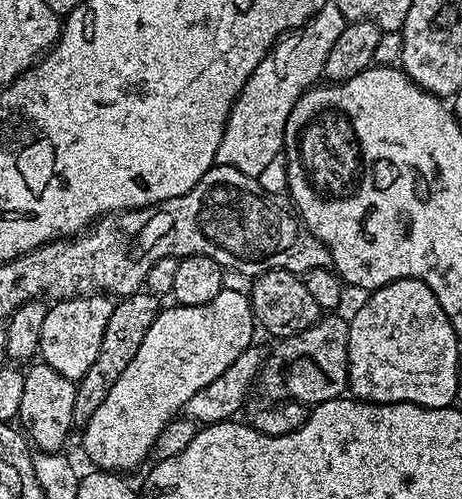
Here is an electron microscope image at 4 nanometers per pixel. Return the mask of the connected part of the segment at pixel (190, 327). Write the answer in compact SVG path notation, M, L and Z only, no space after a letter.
M232 286L224 287L218 298L210 298L210 302L202 306L182 304L171 307L165 307L154 318L150 330L146 330L146 338L142 338L142 346L138 346L138 354L130 358L130 366L122 370L122 378L110 386L110 394L102 398L102 406L98 406L83 425L84 452L96 463L93 465L97 469L128 474L131 468L138 467L146 458L148 460L153 455L159 434L171 420L181 415L190 398L194 398L202 386L210 386L210 382L214 382L214 378L218 378L222 370L226 370L226 366L230 366L230 362L234 362L234 358L253 343L251 299Z

